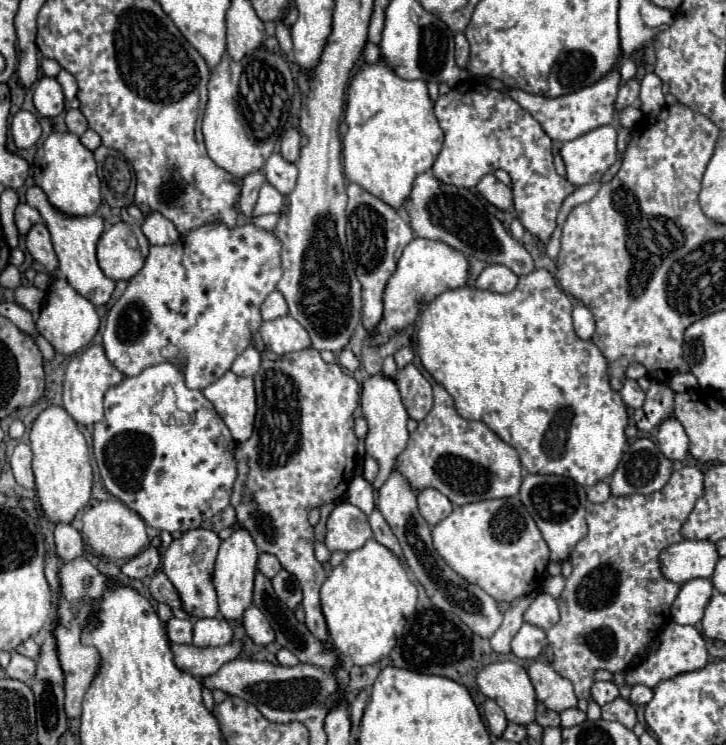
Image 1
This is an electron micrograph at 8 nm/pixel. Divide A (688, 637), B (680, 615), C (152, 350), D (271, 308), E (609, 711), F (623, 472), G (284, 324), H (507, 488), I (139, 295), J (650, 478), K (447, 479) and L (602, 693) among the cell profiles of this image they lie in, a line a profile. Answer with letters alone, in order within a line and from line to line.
A
B
C I
D
E
F J
G
H K
L

